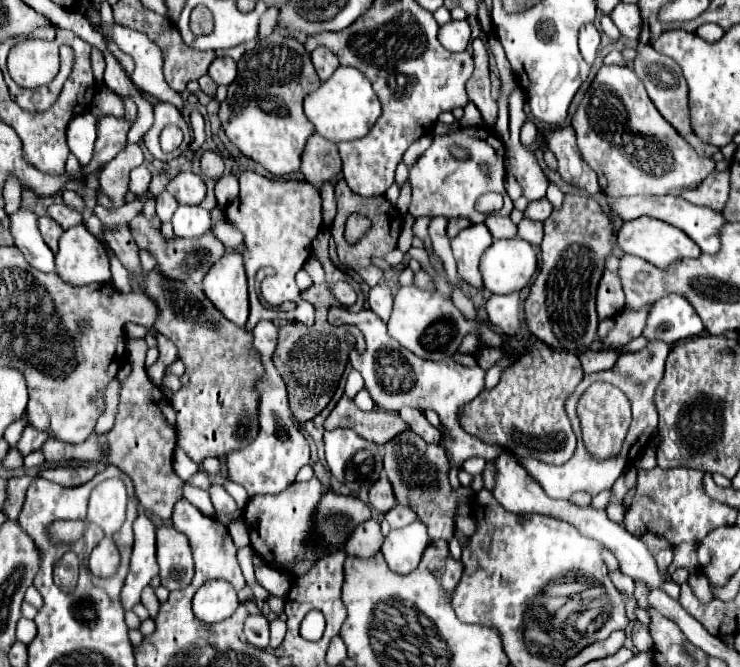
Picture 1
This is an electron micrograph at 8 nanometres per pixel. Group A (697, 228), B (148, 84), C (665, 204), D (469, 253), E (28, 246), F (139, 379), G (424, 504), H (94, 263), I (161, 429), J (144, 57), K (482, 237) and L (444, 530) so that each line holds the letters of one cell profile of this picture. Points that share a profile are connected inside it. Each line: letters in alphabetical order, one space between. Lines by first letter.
A C
B J
D K
E
F I
G L
H

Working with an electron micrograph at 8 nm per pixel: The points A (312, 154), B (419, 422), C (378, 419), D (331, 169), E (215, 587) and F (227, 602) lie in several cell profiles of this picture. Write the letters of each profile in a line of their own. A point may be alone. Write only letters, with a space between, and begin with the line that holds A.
A D
B
C
E F

